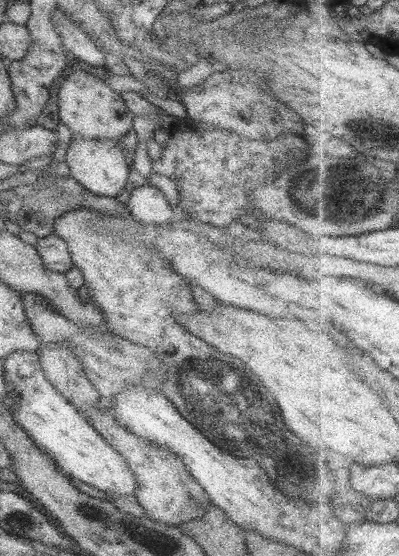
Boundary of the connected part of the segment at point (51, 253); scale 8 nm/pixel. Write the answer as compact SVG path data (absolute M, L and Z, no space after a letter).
M54 233L38 238L36 245L34 245L34 250L40 256L46 270L64 274L73 266L70 254L66 250L66 245Z

